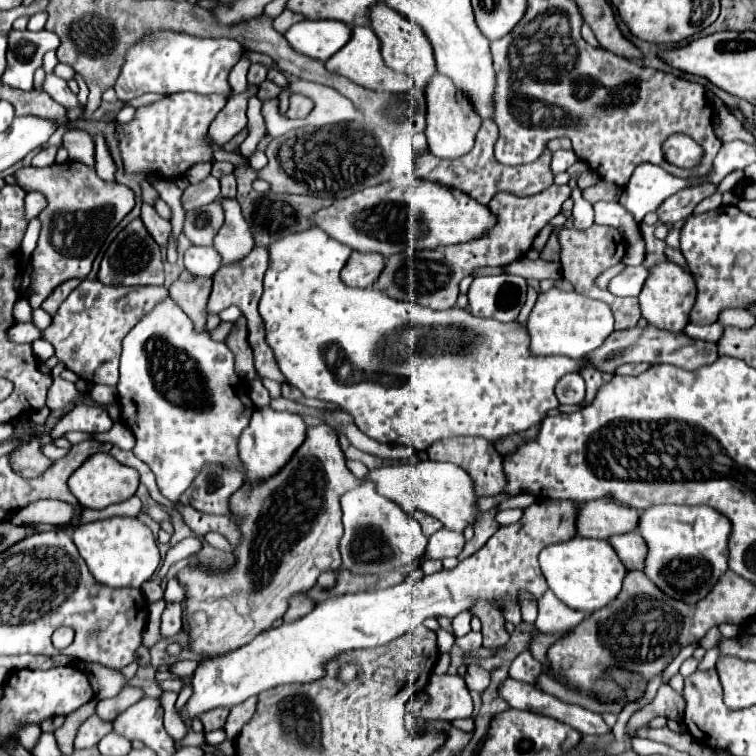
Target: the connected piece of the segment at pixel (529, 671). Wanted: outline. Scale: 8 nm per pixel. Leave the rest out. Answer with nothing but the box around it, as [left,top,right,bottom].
[509,651,541,687]

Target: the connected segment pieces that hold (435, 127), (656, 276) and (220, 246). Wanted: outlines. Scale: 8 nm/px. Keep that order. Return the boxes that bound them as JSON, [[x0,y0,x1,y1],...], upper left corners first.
[[423,73,481,159],[639,261,697,333],[213,199,253,265]]

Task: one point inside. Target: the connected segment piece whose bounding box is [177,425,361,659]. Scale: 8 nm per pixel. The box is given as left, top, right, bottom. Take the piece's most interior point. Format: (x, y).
(293, 521)

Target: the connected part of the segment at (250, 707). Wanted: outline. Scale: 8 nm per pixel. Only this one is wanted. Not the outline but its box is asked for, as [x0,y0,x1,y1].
[223,697,257,739]

